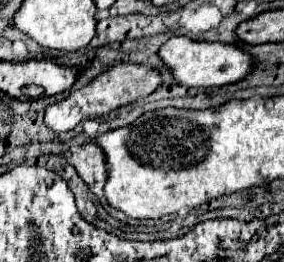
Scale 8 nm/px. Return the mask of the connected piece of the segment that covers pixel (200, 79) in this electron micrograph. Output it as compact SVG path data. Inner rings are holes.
M170 37L160 49L160 57L168 65L168 69L174 73L180 85L198 87L198 89L224 87L230 83L238 83L254 69L254 57L242 51L238 45L206 43L206 41L194 41L190 37Z

